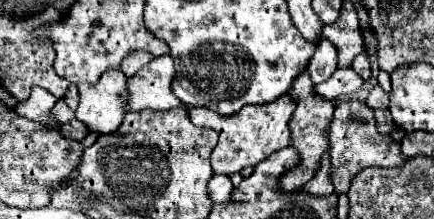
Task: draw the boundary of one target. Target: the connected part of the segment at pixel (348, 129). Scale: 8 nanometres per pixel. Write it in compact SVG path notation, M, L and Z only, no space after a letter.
M346 99L342 101L332 119L330 127L330 181L334 183L336 195L348 193L350 181L356 173L360 173L366 167L400 167L408 161L408 157L402 155L400 141L396 141L392 135L382 135L376 129L374 111L358 99Z

